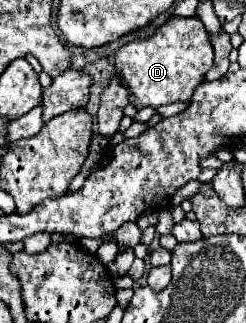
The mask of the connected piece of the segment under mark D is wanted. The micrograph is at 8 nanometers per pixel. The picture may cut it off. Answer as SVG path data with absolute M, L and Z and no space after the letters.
M171 17L151 37L135 39L115 51L115 69L129 89L129 101L137 109L143 109L147 105L159 107L175 101L189 101L195 87L205 81L205 73L211 69L211 65L213 65L213 45L199 17Z

